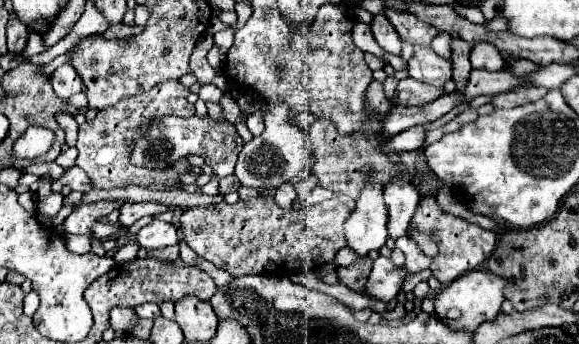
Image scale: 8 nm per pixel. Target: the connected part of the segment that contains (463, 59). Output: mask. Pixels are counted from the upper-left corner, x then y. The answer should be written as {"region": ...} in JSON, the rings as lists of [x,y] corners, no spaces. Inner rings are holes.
{"region":[[[453,38],[453,80],[457,84],[457,90],[463,90],[469,72],[471,72],[471,64],[469,64],[469,44],[461,42],[457,38]]]}

